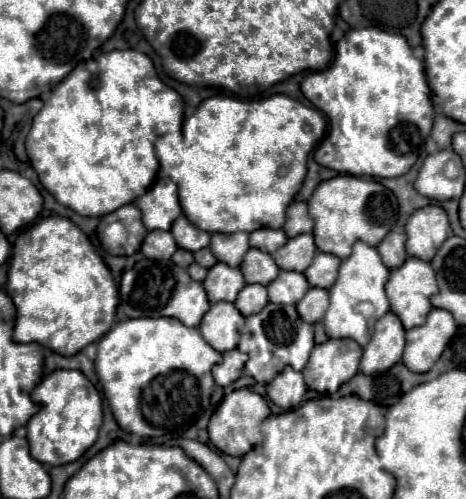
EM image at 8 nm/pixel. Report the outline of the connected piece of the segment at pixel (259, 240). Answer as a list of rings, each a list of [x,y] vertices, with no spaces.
[[[258,229],[250,233],[250,247],[256,247],[266,253],[274,253],[278,247],[286,243],[286,235],[282,229]]]

